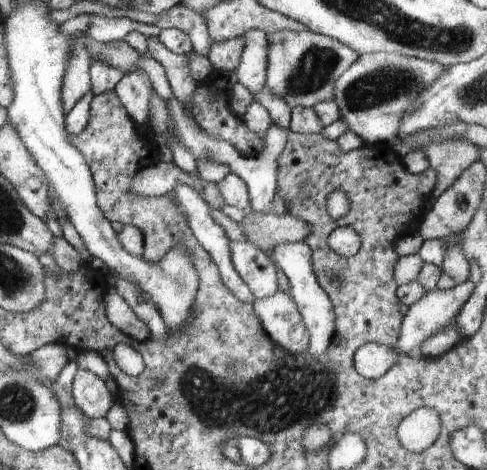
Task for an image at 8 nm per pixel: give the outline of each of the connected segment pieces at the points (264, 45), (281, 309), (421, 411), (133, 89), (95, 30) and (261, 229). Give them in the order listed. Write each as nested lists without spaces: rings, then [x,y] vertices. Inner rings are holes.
[[[248,30],[238,36],[240,40],[244,39],[244,50],[235,70],[237,82],[250,92],[252,98],[266,85],[268,46],[271,46],[266,36],[263,30]]]
[[[280,289],[274,296],[264,300],[255,299],[253,307],[262,333],[294,356],[307,352],[309,332],[290,294]]]
[[[422,407],[410,412],[398,426],[400,444],[413,453],[424,452],[440,434],[440,416],[432,408]]]
[[[133,71],[124,75],[114,88],[122,106],[138,126],[149,124],[149,100],[155,91],[153,86],[145,71]]]
[[[86,14],[90,18],[90,26],[84,30],[84,34],[88,34],[90,38],[98,40],[98,42],[114,42],[122,40],[132,31],[143,29],[144,25],[128,17],[110,18],[94,14]]]
[[[252,210],[246,211],[246,220],[240,224],[248,241],[256,242],[272,260],[272,248],[278,244],[303,242],[310,236],[308,222],[296,216],[276,216],[272,211],[268,214],[258,214]]]

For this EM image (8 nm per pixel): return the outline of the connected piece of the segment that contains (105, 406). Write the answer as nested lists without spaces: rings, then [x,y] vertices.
[[[84,369],[76,371],[72,398],[82,408],[82,412],[93,419],[105,418],[114,403],[114,397],[103,379]]]

